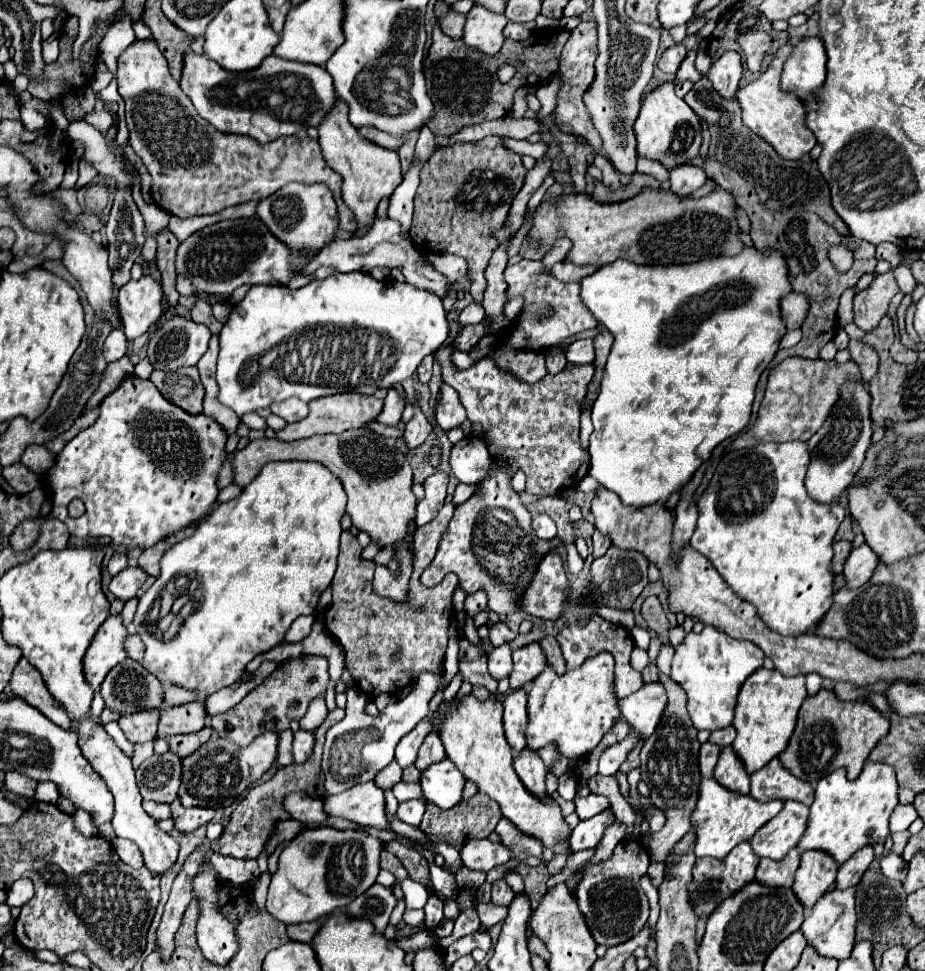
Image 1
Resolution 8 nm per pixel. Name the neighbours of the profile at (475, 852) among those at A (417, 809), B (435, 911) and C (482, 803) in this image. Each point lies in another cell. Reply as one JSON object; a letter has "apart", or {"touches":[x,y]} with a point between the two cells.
{"A":"apart","B":"apart","C":{"touches":[473,840]}}

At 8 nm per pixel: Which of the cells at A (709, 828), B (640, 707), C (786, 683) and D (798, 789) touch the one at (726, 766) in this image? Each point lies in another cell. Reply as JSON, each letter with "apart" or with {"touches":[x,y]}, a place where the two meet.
{"A":{"touches":[728,787]},"B":"apart","C":{"touches":[740,758]},"D":{"touches":[749,783]}}

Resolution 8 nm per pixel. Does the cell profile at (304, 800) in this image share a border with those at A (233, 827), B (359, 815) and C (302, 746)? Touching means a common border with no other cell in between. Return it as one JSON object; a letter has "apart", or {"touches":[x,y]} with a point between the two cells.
{"A":{"touches":[295,792]},"B":{"touches":[324,808]},"C":"apart"}

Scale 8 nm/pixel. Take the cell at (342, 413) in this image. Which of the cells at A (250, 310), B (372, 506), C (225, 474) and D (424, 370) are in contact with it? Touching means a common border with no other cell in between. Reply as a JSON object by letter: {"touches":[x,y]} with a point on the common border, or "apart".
{"A":{"touches":[341,393]},"B":{"touches":[318,434]},"C":"apart","D":"apart"}

